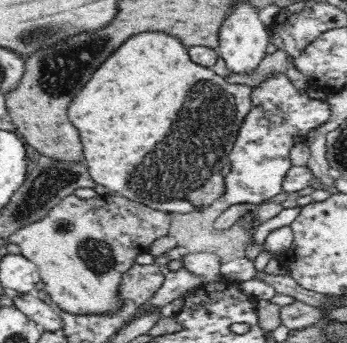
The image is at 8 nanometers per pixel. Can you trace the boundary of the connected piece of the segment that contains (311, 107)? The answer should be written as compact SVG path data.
M277 71L266 76L259 84L250 88L250 111L247 112L239 127L232 149L228 152L229 173L224 178L225 199L229 205L249 203L256 206L283 192L283 180L292 167L290 150L293 146L303 143L307 134L328 121L331 105L326 98L310 97L306 91L297 87L286 73Z

